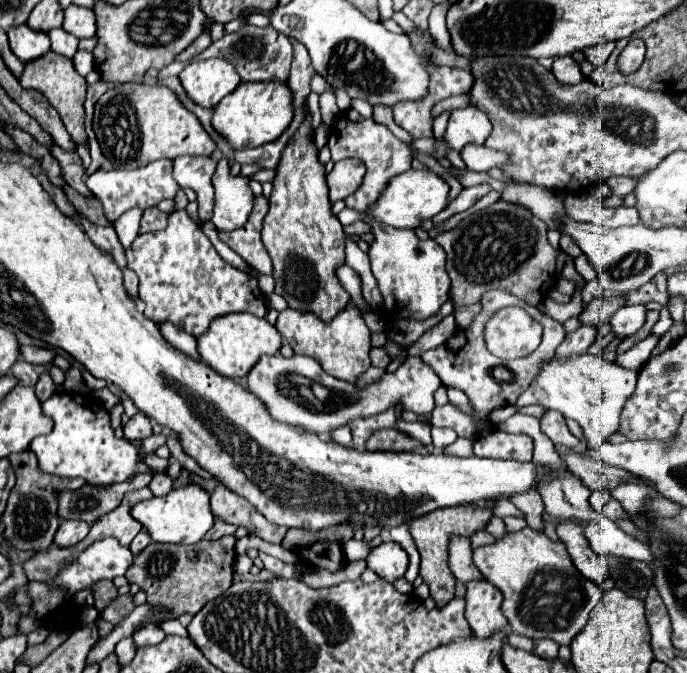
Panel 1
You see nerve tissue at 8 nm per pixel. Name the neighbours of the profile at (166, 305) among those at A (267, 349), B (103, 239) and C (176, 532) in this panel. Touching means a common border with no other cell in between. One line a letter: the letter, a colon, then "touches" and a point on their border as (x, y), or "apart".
A: touches (230, 314)
B: touches (126, 258)
C: apart

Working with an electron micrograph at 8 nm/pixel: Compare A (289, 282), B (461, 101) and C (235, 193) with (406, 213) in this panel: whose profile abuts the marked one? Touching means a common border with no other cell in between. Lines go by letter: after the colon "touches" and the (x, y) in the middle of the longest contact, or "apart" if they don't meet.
A: touches (339, 221)
B: apart
C: apart

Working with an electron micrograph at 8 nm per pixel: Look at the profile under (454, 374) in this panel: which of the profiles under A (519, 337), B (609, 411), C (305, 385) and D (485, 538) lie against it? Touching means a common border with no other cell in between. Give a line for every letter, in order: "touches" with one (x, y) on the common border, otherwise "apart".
A: touches (528, 315)
B: touches (532, 379)
C: touches (432, 369)
D: apart

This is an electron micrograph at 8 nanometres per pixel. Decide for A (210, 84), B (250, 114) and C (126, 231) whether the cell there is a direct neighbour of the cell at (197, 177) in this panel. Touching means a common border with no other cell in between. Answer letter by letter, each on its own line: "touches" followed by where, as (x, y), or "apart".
A: apart
B: apart
C: apart

